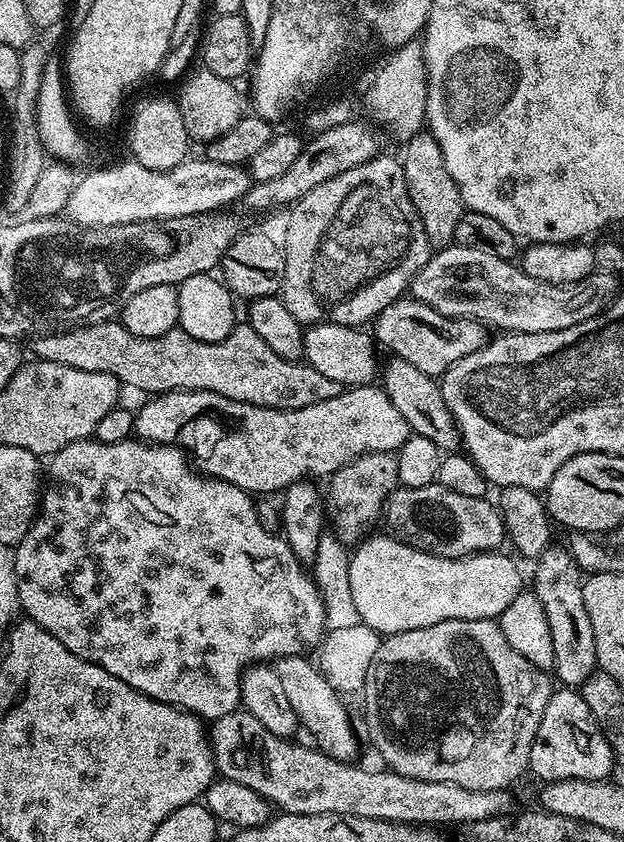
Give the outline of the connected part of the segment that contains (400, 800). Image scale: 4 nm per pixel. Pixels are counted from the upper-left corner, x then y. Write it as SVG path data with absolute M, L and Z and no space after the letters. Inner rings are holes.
M237 710L211 723L209 744L217 773L258 793L283 813L330 814L394 821L395 824L441 826L478 822L507 815L511 793L498 790L466 790L453 783L422 782L391 770L368 770L355 763L330 758L315 747L294 744L276 736L249 712Z

